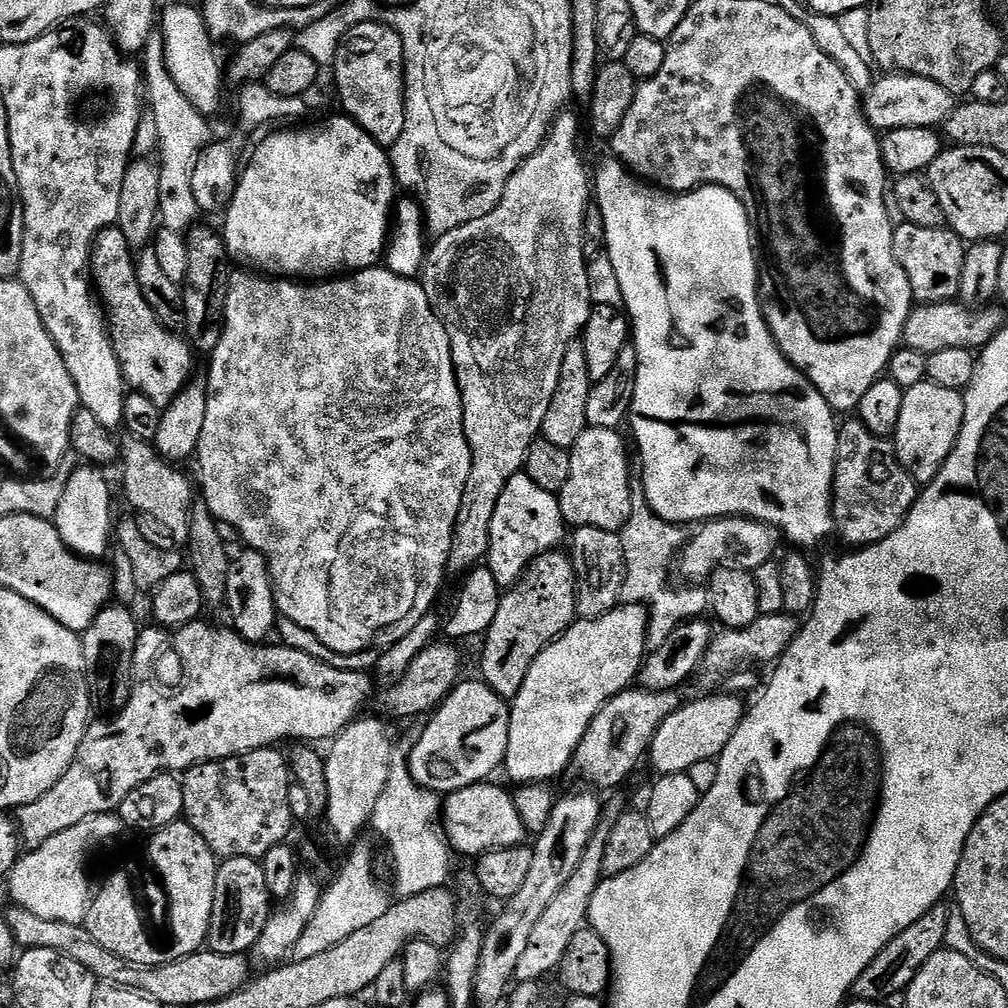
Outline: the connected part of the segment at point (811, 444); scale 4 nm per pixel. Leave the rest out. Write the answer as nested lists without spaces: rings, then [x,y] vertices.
[[[607,159],[594,172],[594,204],[602,210],[606,226],[604,244],[608,248],[608,260],[612,263],[616,284],[624,295],[622,304],[630,321],[630,336],[638,358],[632,411],[628,413],[626,424],[627,427],[632,427],[632,436],[636,439],[637,450],[640,451],[638,465],[649,506],[661,518],[679,526],[719,520],[722,516],[744,516],[768,525],[783,539],[785,536],[797,549],[808,550],[812,544],[812,536],[831,537],[834,532],[832,479],[838,450],[838,420],[826,398],[822,398],[822,394],[818,394],[818,390],[804,374],[786,359],[768,328],[768,317],[762,307],[762,268],[758,260],[756,264],[757,241],[754,239],[748,211],[739,198],[725,188],[705,186],[696,188],[693,192],[666,192],[663,188],[641,180],[639,176],[633,176],[621,160]]]

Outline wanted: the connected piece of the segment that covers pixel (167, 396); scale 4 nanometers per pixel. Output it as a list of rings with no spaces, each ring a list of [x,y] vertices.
[[[103,228],[92,245],[90,279],[95,295],[106,309],[112,345],[124,375],[125,385],[132,392],[141,392],[163,410],[190,383],[194,349],[183,335],[167,328],[150,310],[136,277],[134,249],[128,245],[122,230]]]

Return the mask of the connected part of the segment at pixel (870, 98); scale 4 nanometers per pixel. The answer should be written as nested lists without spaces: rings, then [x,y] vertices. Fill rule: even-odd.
[[[884,74],[881,80],[879,77],[872,87],[867,89],[862,100],[864,115],[868,117],[868,123],[877,130],[906,126],[936,128],[943,125],[957,106],[957,97],[953,96],[950,90],[946,90],[946,86],[938,86],[938,82],[930,78],[907,74]]]

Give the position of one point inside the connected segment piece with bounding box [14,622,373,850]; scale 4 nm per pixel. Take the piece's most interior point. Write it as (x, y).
(199, 693)

